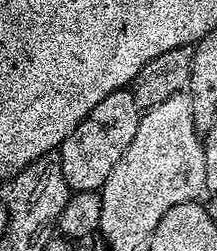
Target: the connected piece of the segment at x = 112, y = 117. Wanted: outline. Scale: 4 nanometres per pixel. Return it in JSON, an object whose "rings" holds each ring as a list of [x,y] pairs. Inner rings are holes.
{"rings":[[[127,88],[109,94],[109,98],[97,102],[93,110],[65,138],[65,142],[57,149],[61,162],[61,170],[65,173],[65,182],[72,192],[99,192],[105,178],[109,178],[113,166],[121,162],[121,154],[129,150],[129,142],[133,142],[133,134],[137,134],[137,126],[141,109],[133,94]]]}

